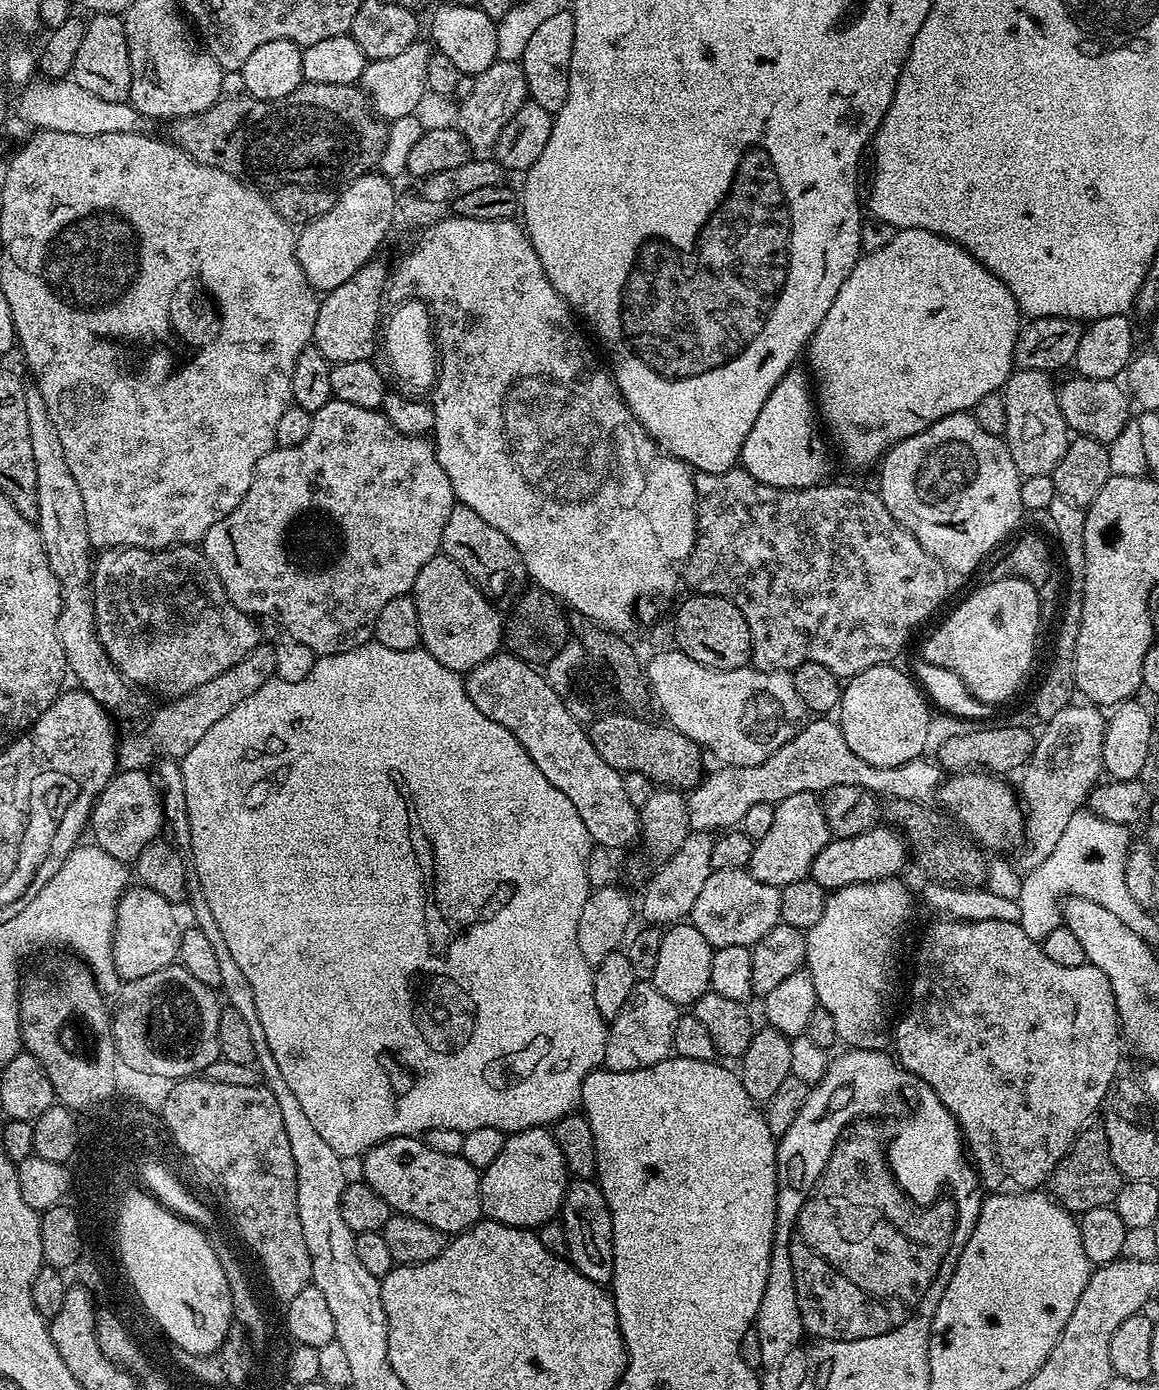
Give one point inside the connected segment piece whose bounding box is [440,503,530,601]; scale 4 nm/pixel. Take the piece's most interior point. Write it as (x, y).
(486, 554)

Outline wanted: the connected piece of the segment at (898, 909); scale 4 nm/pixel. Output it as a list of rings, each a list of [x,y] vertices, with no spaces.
[[[893,878],[890,880],[871,880],[865,884],[851,884],[845,888],[835,889],[829,895],[826,906],[822,910],[822,918],[814,922],[814,926],[807,929],[806,939],[808,942],[808,954],[806,957],[806,971],[809,978],[814,982],[817,1005],[826,1010],[830,1010],[830,1015],[834,1018],[834,1030],[841,1041],[845,1040],[845,1045],[852,1048],[875,1048],[883,1049],[884,1027],[888,1024],[888,1003],[892,1000],[892,991],[896,988],[896,960],[892,955],[896,952],[896,947],[900,944],[900,939],[904,936],[904,931],[908,928],[908,919],[912,916],[912,892],[903,884],[903,879]]]

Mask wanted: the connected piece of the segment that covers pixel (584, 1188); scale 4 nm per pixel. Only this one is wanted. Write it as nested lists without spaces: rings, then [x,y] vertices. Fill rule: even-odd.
[[[573,1179],[568,1185],[564,1201],[558,1213],[558,1219],[566,1230],[566,1246],[568,1247],[567,1259],[590,1282],[601,1286],[611,1285],[614,1274],[614,1242],[612,1241],[612,1219],[610,1218],[610,1206],[606,1206],[606,1198],[602,1194],[599,1183],[595,1179]]]

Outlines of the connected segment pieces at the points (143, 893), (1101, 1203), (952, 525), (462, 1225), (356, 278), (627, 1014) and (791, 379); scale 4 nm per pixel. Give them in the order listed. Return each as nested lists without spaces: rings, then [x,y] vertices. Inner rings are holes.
[[[143,886],[129,887],[120,897],[116,907],[116,927],[112,930],[112,961],[121,981],[146,978],[146,974],[154,974],[154,970],[177,963],[182,924],[176,921],[172,907],[173,901],[165,893]]]
[[[1089,1126],[1079,1132],[1070,1150],[1058,1162],[1050,1177],[1050,1195],[1056,1203],[1073,1214],[1083,1214],[1086,1210],[1106,1208],[1115,1205],[1116,1195],[1126,1183],[1118,1166],[1114,1166],[1114,1158],[1110,1154],[1110,1142],[1106,1138],[1103,1127]]]
[[[968,412],[950,414],[926,430],[898,442],[884,453],[879,468],[878,491],[886,510],[890,510],[896,521],[922,542],[922,550],[934,554],[934,558],[938,558],[952,574],[972,572],[980,563],[983,565],[1015,530],[1020,516],[1025,515],[1020,489],[1022,477],[1014,466],[1014,458],[1010,458],[1007,443],[994,434],[986,434]]]
[[[395,1136],[389,1140],[383,1140],[381,1144],[376,1144],[370,1151],[364,1153],[362,1157],[362,1163],[364,1163],[364,1176],[362,1176],[363,1183],[369,1184],[372,1189],[383,1200],[385,1200],[390,1207],[392,1207],[393,1213],[401,1216],[413,1216],[418,1218],[422,1222],[426,1222],[430,1226],[434,1226],[439,1232],[445,1234],[459,1234],[465,1232],[467,1228],[472,1227],[477,1220],[481,1219],[482,1213],[480,1210],[480,1172],[474,1166],[470,1166],[470,1162],[466,1162],[464,1157],[459,1156],[447,1156],[446,1154],[438,1154],[438,1150],[430,1150],[430,1146],[424,1143],[423,1139],[415,1136]]]
[[[373,258],[368,261],[367,264],[363,264],[350,278],[346,278],[346,282],[342,282],[342,286],[338,286],[334,291],[327,293],[321,299],[320,309],[318,310],[318,318],[314,322],[314,330],[312,331],[312,344],[319,350],[324,357],[328,359],[329,364],[341,364],[342,362],[362,362],[363,360],[372,360],[375,357],[375,352],[377,348],[378,352],[378,329],[382,324],[382,314],[380,316],[380,303],[384,300],[384,288],[386,292],[386,285],[390,280],[390,268],[380,261],[380,258]]]
[[[650,982],[637,983],[626,1006],[608,1024],[608,1041],[603,1067],[610,1072],[629,1072],[658,1062],[673,1055],[674,1026],[682,1014],[681,1009],[670,998],[662,998]]]
[[[793,366],[770,390],[770,398],[762,402],[746,442],[742,442],[739,463],[758,482],[775,488],[814,488],[825,483],[828,456],[816,448],[812,437],[812,423],[818,420],[814,411],[814,396],[810,391],[810,376],[803,367]]]

